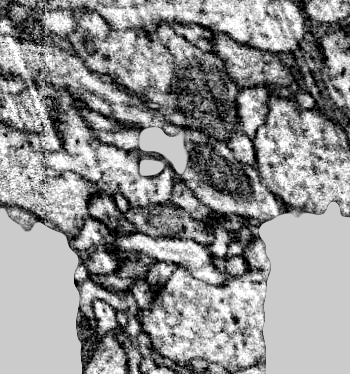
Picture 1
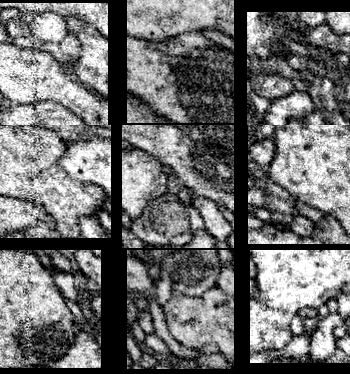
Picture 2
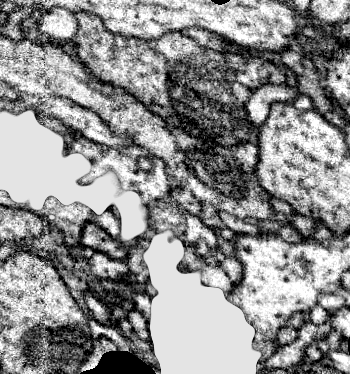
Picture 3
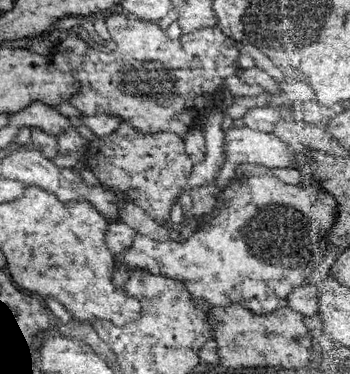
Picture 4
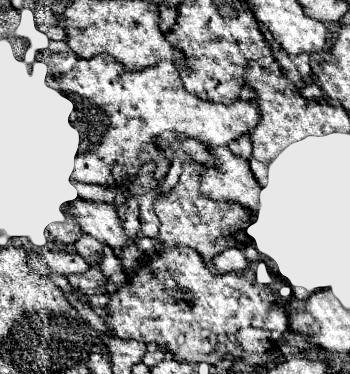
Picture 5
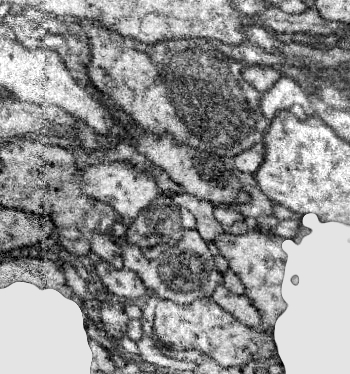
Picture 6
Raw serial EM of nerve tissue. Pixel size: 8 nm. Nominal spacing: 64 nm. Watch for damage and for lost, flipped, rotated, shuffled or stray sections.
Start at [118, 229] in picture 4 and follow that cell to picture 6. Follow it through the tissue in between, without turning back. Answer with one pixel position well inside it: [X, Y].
[248, 162]

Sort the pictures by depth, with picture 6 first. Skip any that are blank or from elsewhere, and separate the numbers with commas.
6, 2, 3, 1, 5, 4

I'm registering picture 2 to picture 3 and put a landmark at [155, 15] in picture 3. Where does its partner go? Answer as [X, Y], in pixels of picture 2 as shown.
[164, 13]

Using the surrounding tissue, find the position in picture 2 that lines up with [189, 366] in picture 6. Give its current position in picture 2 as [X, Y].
[199, 360]

